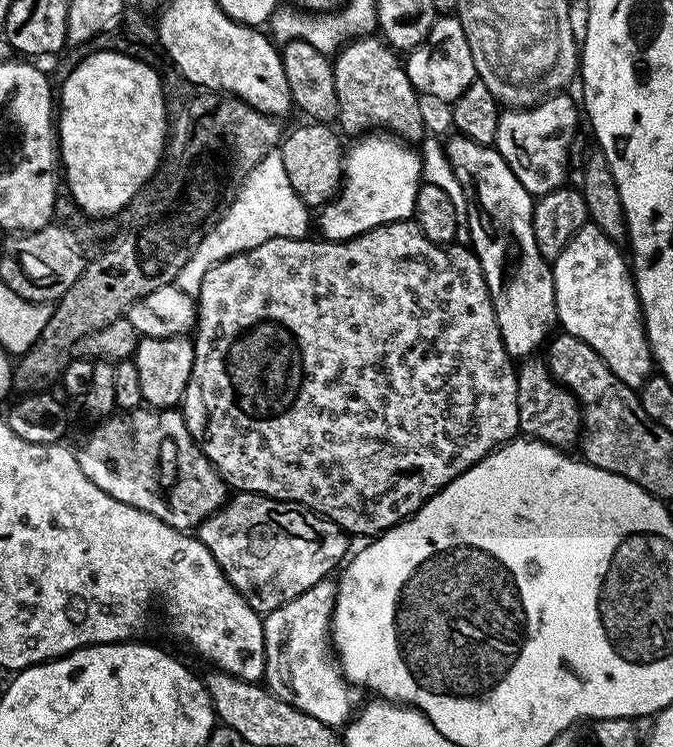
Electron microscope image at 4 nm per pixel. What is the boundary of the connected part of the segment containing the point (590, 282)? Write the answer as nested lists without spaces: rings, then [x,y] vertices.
[[[587,222],[575,232],[558,258],[551,261],[556,287],[558,324],[567,335],[577,336],[594,349],[610,370],[633,390],[647,382],[654,372],[652,347],[644,333],[640,299],[636,296],[629,261],[620,253],[621,245],[606,238],[598,226]]]

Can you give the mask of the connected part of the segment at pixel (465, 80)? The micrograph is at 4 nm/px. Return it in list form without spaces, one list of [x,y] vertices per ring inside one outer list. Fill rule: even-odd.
[[[455,14],[437,15],[424,43],[407,53],[402,65],[408,72],[410,82],[424,98],[433,96],[436,100],[455,102],[462,94],[462,90],[466,90],[466,86],[470,86],[478,79],[474,54],[470,54],[470,42],[466,42],[466,30],[462,30],[462,22]]]

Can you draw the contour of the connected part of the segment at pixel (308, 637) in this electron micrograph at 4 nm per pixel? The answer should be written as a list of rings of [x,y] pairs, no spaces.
[[[329,578],[263,617],[263,683],[279,700],[339,729],[357,711],[361,693],[344,679],[330,655],[330,625],[335,604],[336,580]]]

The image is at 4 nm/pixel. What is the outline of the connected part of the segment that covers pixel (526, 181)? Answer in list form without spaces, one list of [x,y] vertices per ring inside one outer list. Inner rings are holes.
[[[557,94],[555,96],[549,96],[540,101],[539,104],[534,104],[530,108],[508,108],[507,110],[501,111],[500,118],[498,120],[498,134],[496,135],[495,149],[496,153],[500,155],[502,159],[506,162],[506,166],[510,166],[510,170],[514,170],[514,178],[518,178],[518,182],[522,182],[522,186],[526,191],[529,192],[534,198],[539,198],[544,195],[550,194],[557,188],[565,187],[566,181],[564,180],[568,176],[568,147],[572,144],[572,139],[576,136],[576,127],[579,126],[581,120],[582,124],[582,112],[574,101],[568,97],[568,94]]]

